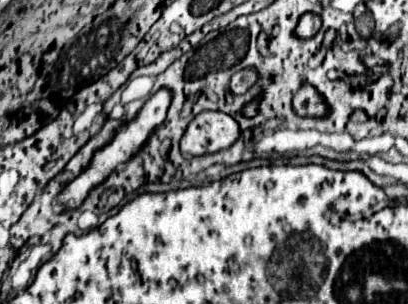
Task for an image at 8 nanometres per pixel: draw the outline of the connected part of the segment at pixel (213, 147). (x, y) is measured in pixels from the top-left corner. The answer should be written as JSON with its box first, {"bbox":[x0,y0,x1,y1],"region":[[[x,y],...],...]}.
{"bbox":[181,110,241,156],"region":[[[219,110],[197,114],[181,138],[181,152],[191,156],[213,154],[229,148],[240,137],[241,131],[235,118]]]}

